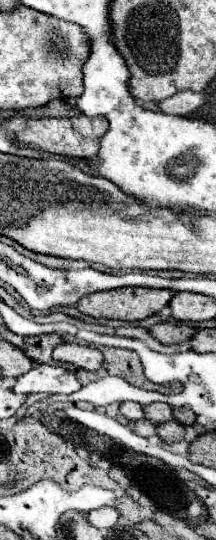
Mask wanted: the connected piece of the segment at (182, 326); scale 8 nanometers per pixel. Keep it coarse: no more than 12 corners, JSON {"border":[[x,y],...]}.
{"border":[[158,323],[152,337],[162,343],[186,343],[196,329],[188,323]]}

